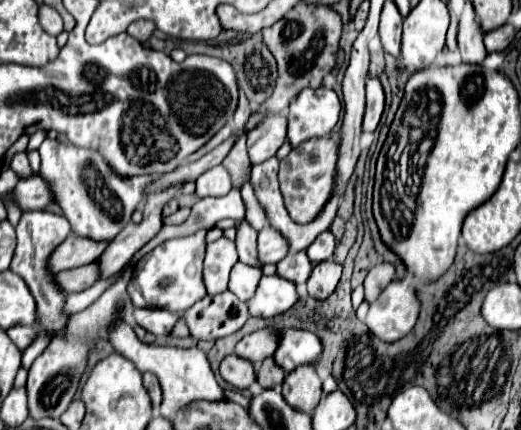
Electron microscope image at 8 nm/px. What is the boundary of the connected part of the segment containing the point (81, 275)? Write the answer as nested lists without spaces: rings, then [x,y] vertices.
[[[91,263],[87,267],[67,269],[55,275],[55,283],[63,293],[75,293],[91,287],[95,281],[99,281],[99,269]]]

